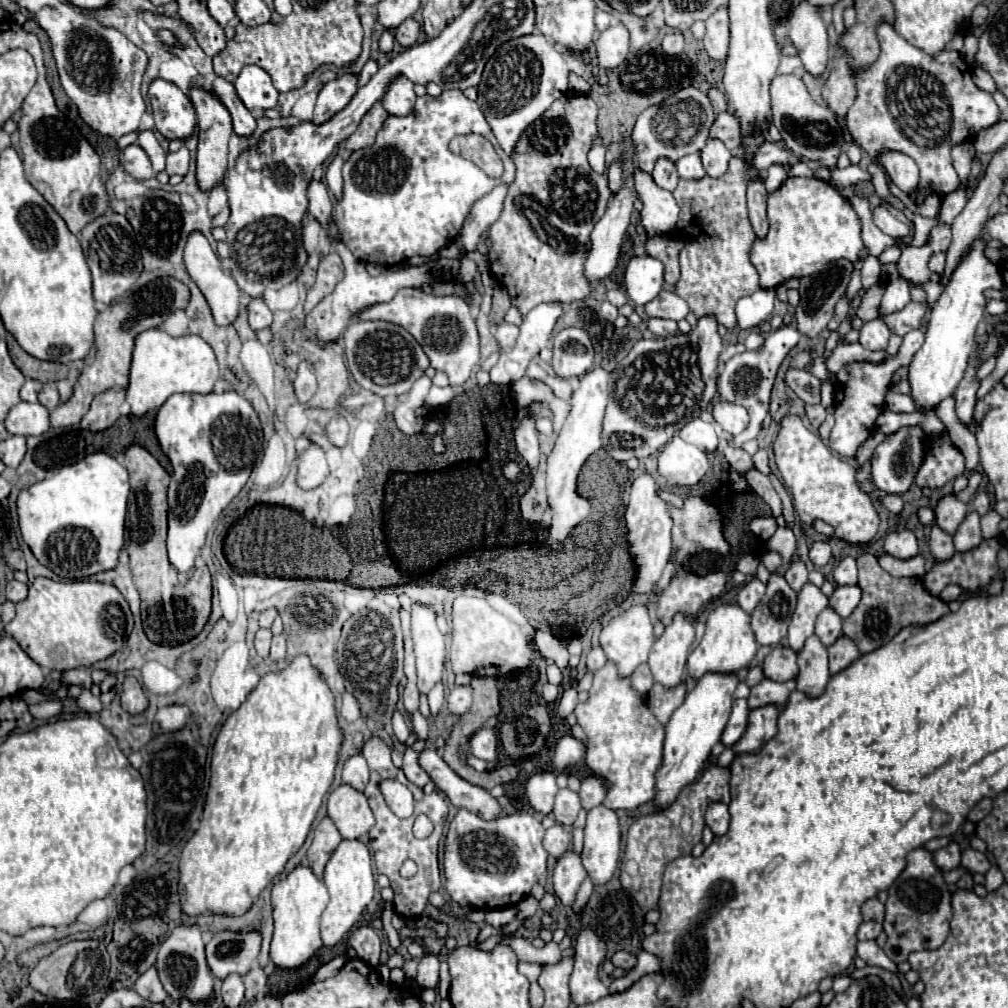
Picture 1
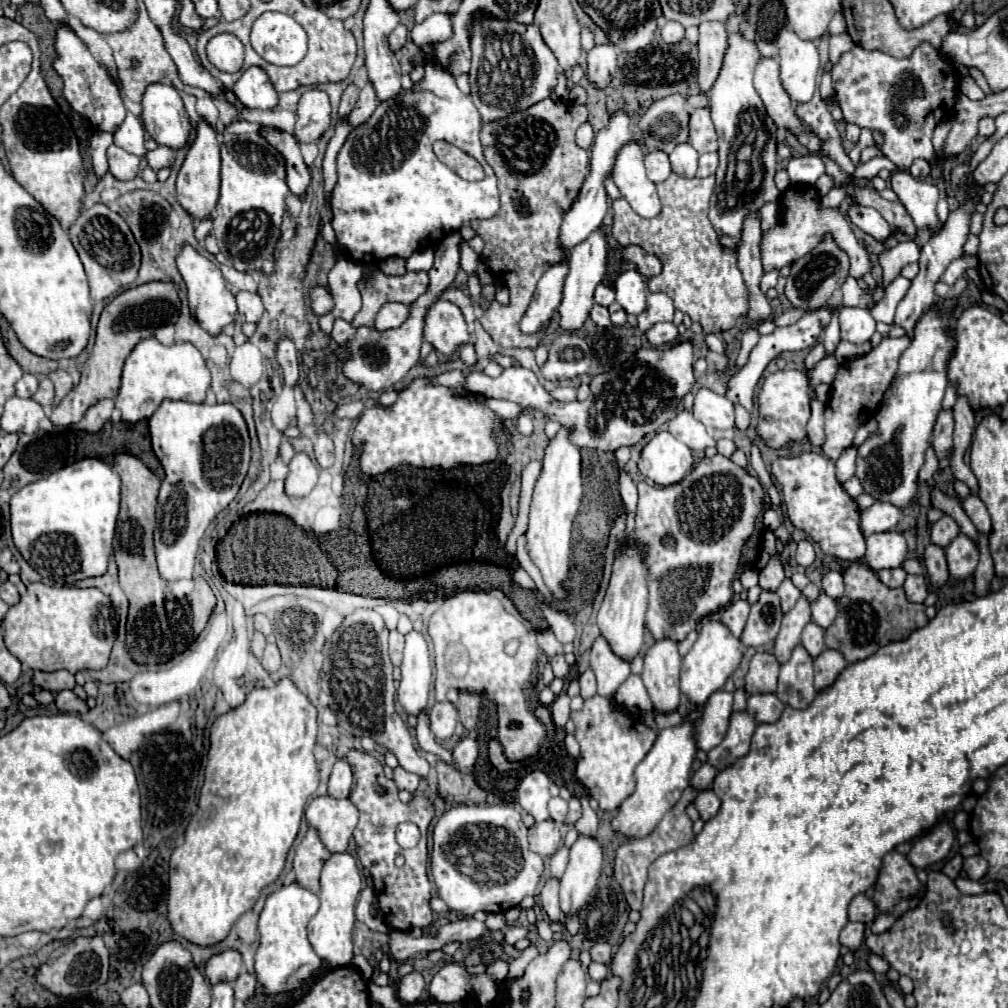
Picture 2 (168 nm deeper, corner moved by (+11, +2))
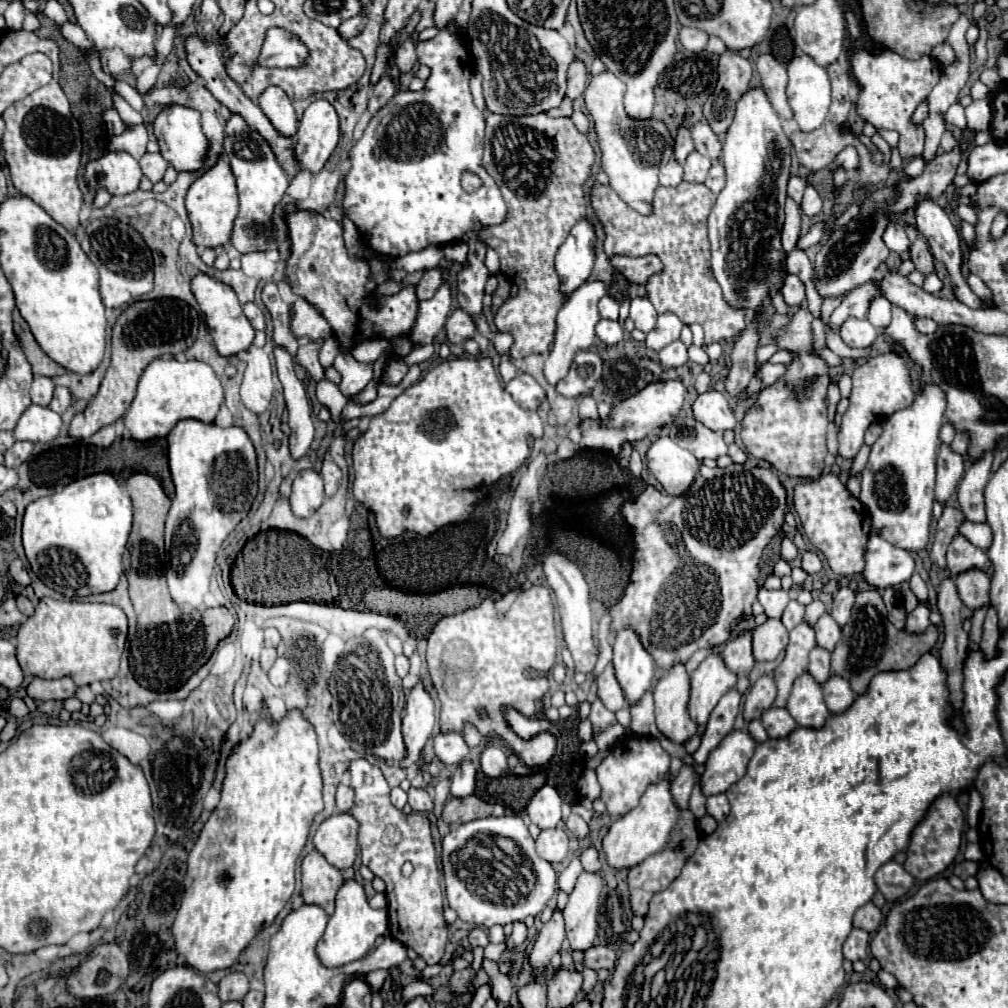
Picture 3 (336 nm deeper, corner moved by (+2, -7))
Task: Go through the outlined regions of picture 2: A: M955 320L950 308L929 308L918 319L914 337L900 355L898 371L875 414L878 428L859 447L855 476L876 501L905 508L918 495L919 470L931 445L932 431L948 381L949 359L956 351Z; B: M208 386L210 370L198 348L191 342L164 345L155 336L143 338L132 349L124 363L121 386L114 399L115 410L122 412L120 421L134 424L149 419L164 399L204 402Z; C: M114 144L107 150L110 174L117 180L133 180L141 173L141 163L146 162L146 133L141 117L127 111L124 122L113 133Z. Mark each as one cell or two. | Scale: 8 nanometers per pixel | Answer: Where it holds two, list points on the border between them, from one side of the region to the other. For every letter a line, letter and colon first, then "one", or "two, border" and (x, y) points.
A: one
B: one
C: two, border (114, 144), (123, 147), (129, 153), (133, 153), (142, 161)

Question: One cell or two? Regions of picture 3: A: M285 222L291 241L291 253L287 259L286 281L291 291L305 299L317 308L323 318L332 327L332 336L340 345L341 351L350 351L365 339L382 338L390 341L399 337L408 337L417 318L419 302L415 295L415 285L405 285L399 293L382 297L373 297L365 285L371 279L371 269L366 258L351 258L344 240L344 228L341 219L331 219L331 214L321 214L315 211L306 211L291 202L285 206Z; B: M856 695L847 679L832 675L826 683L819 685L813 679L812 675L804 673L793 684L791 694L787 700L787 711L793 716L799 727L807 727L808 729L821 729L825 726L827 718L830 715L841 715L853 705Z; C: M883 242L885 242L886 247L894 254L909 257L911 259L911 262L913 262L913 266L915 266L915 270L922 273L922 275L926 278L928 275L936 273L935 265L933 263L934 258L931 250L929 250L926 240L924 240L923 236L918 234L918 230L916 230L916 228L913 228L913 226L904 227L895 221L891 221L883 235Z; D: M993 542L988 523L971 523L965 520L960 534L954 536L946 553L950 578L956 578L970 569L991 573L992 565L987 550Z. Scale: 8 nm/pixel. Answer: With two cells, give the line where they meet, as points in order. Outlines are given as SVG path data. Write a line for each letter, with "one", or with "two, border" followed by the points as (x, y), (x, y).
A: one
B: two, border (822, 686), (821, 691), (824, 703), (832, 713)
C: two, border (904, 227), (904, 231), (909, 239), (909, 256)
D: two, border (960, 534), (973, 544), (986, 552)

